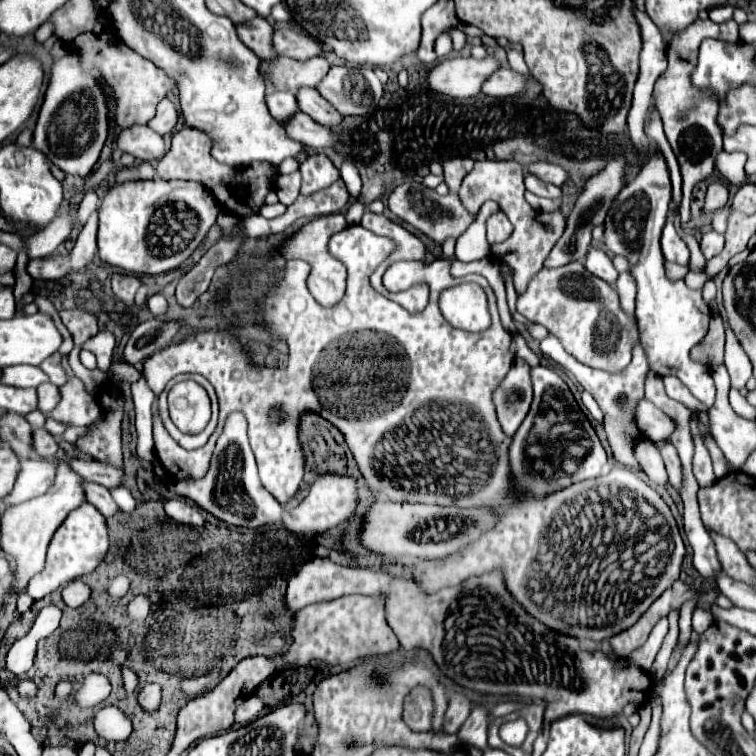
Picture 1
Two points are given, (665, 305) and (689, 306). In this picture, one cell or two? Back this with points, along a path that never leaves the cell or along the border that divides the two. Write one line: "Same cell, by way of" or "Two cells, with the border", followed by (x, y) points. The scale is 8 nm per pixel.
Same cell, by way of (677, 307)

